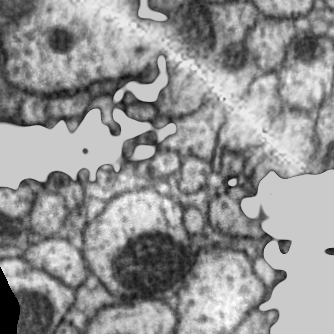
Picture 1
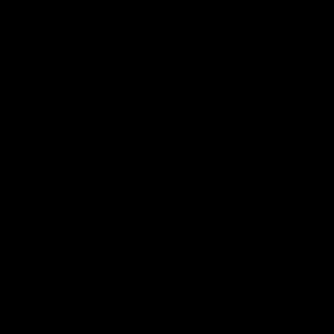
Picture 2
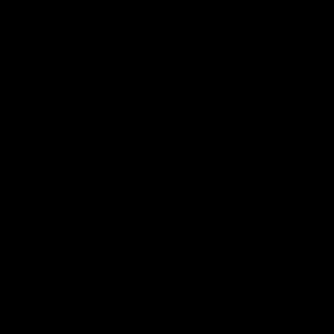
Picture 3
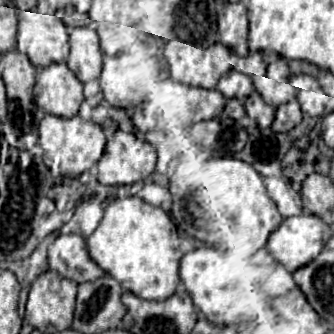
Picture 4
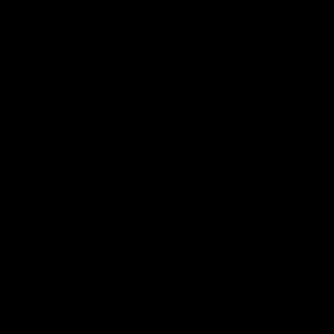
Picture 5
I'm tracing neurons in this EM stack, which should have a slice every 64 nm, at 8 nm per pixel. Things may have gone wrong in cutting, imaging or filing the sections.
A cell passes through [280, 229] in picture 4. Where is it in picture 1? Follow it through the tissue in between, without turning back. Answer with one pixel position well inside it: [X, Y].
[55, 256]

